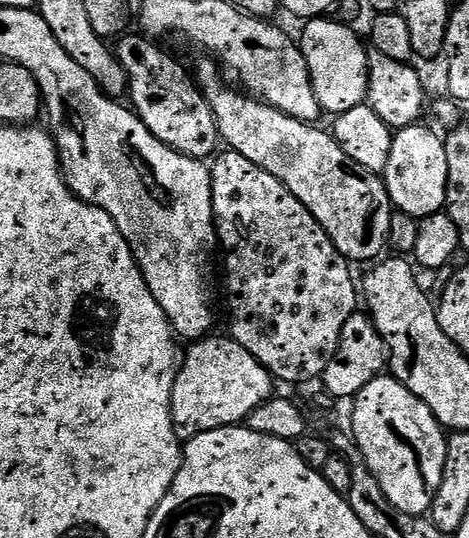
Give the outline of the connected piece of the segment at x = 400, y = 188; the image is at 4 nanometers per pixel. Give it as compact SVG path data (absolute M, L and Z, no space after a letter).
M416 123L407 128L397 129L394 132L392 154L388 154L388 166L384 173L391 205L397 211L419 218L443 211L446 207L446 195L448 194L448 157L445 154L446 141L441 135L438 137L432 129L422 127L421 123Z

